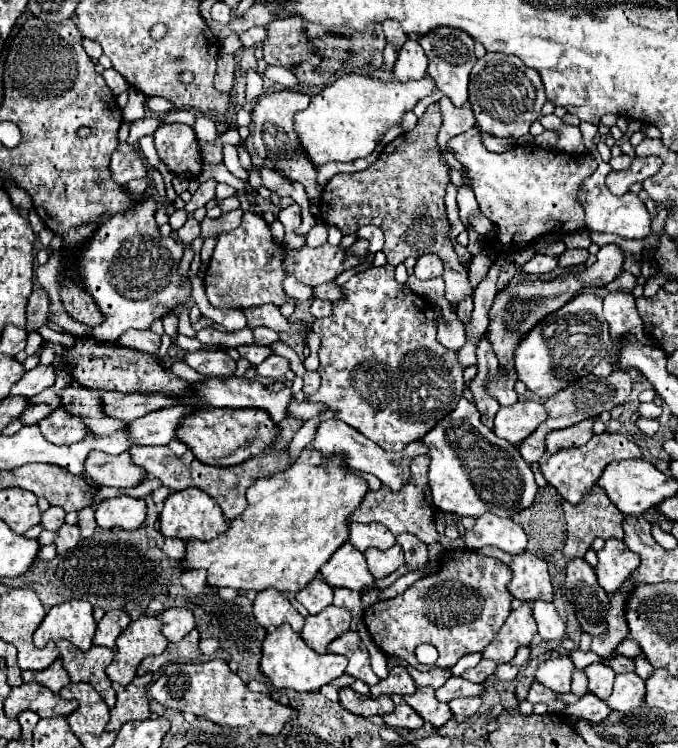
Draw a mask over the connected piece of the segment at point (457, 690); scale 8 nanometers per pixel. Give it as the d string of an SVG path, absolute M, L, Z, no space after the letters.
M451 676L441 688L435 690L435 698L439 702L449 702L453 698L467 698L467 696L481 696L483 692L483 686L481 684L473 684L473 682L467 682L465 678L457 678L457 676Z

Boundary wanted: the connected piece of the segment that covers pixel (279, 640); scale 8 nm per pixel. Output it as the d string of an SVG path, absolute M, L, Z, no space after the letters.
M283 624L267 634L261 644L261 662L259 670L265 678L271 680L273 688L291 688L297 692L317 692L321 686L329 684L333 678L339 678L347 668L347 658L337 654L317 654L311 650L303 638Z

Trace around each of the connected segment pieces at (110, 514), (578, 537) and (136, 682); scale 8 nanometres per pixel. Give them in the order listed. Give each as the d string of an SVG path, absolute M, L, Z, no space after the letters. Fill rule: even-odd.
M131 496L107 498L97 506L97 524L101 528L137 530L145 520L145 500Z
M593 486L579 504L569 504L567 500L563 500L563 514L565 514L565 524L567 524L567 540L565 540L565 548L563 548L563 554L567 560L579 556L583 558L585 552L591 548L593 540L595 538L617 538L621 540L623 538L623 528L621 528L621 522L623 522L623 514L615 508L615 504L603 494L603 490L599 490L599 486Z
M151 674L137 676L127 686L113 686L117 694L117 704L111 710L111 720L107 722L107 732L119 730L125 722L131 720L147 720L149 718L149 704L145 690L151 682Z

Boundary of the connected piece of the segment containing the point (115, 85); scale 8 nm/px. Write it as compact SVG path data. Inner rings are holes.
M111 68L111 70L105 70L105 72L103 72L103 78L105 78L107 86L111 88L111 92L113 92L115 96L119 96L121 92L127 92L127 90L129 90L129 84L125 82L125 78L119 76L113 68Z

